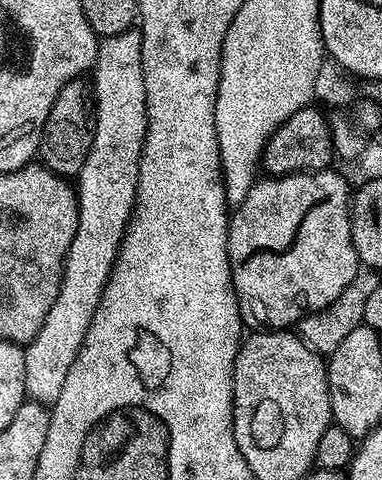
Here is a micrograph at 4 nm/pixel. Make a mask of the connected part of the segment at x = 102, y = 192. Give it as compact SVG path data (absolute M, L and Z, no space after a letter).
M135 27L120 35L103 37L99 40L98 58L92 70L92 92L94 94L94 138L92 147L84 159L84 167L76 178L78 194L76 235L72 239L72 247L68 247L56 303L52 303L48 315L44 315L44 327L40 327L36 339L32 339L29 345L25 346L24 387L27 398L31 401L39 401L47 407L53 406L54 401L60 399L60 387L64 387L64 379L68 379L68 371L72 371L72 363L76 363L76 355L84 343L84 335L92 323L92 315L96 315L96 307L104 295L104 287L116 263L116 255L122 246L126 228L130 226L130 216L134 214L140 159L146 138L146 88L142 70L141 28Z

